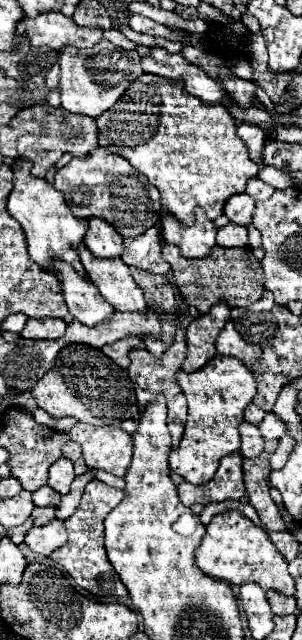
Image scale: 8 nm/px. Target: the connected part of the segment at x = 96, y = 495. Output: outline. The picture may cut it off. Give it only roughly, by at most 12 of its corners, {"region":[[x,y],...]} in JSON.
{"region":[[92,479],[50,559],[82,589],[122,597],[104,517],[122,491]]}

